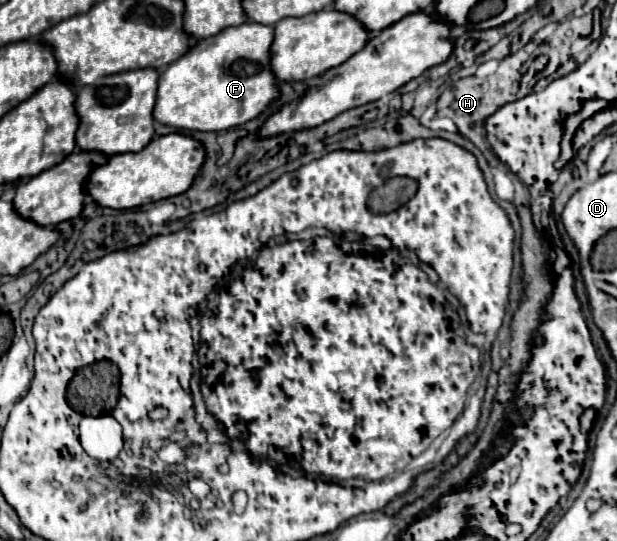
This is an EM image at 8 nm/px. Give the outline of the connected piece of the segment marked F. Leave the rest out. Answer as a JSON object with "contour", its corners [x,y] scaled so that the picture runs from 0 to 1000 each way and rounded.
{"contour":[[[402,37],[344,70],[311,78],[308,92],[259,137],[250,222],[295,240],[357,244],[415,218],[454,174],[438,126],[441,74],[441,48]]]}

